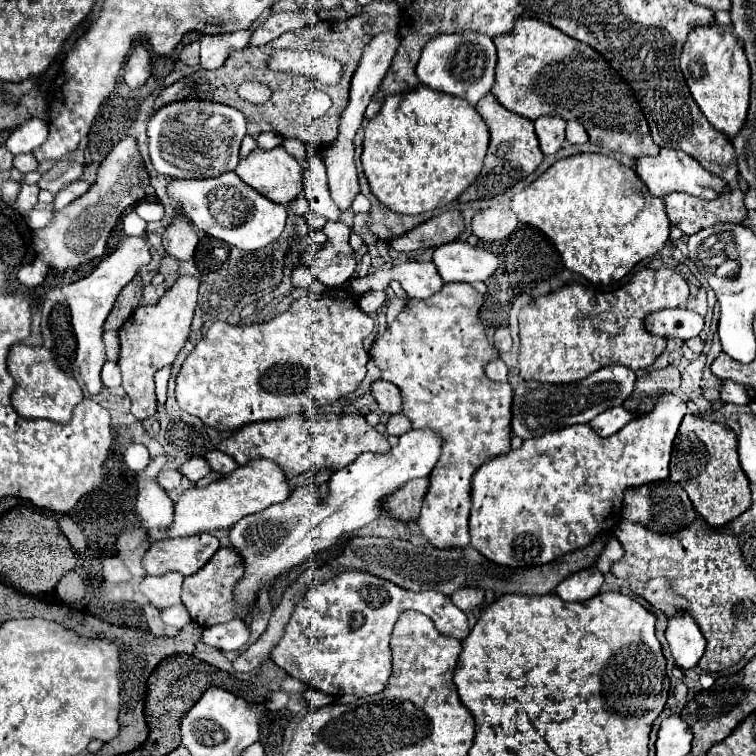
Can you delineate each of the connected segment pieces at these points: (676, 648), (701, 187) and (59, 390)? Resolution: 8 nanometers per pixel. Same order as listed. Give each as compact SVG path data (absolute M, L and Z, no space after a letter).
M676 613L668 619L666 627L666 641L670 645L670 653L678 667L692 669L698 665L700 657L704 655L706 639L700 633L698 625L688 613Z
M662 149L660 155L656 155L656 157L640 157L636 161L636 173L644 181L648 191L660 199L666 199L666 195L670 195L674 191L688 193L698 199L716 199L718 195L724 195L726 191L730 191L728 183L724 179L720 179L714 173L708 173L706 169L702 169L702 165L698 161L694 161L684 151L676 151L676 149Z
M22 343L14 345L8 355L8 371L16 381L12 407L26 419L50 419L56 423L70 423L74 407L84 399L78 381L64 373L54 363L52 353L44 347L28 347Z

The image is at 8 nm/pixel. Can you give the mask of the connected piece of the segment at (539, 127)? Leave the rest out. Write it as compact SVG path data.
M538 117L534 121L540 149L544 155L554 155L564 145L564 127L566 121L558 117Z

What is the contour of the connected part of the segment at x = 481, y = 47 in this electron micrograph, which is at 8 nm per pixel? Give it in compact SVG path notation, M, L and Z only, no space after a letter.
M462 31L462 45L426 45L416 65L416 75L422 85L476 105L494 85L494 67L496 47L492 39L474 31Z

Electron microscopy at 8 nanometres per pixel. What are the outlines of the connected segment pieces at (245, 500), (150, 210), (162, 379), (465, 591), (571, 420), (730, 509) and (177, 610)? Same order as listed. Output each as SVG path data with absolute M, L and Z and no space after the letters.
M268 459L250 461L244 467L238 467L234 473L224 475L222 479L206 485L206 487L190 487L182 491L178 501L174 503L174 527L170 527L170 535L162 535L162 539L176 539L176 537L190 537L204 531L228 529L238 519L260 513L262 509L286 501L290 495L286 477L282 475L280 467Z
M142 201L134 209L144 221L160 221L164 217L164 207L158 201Z
M172 365L162 367L154 377L154 381L156 381L156 397L158 397L160 403L166 401L166 385L168 385L168 379L170 379L170 369L172 369Z
M462 587L452 595L452 601L462 609L462 611L470 611L474 607L478 607L484 601L484 591L476 589L476 587Z
M608 365L590 377L568 383L568 385L546 385L538 381L524 381L514 391L512 403L512 431L522 439L542 437L544 433L558 431L576 423L590 423L596 415L604 413L610 407L622 405L624 399L632 393L636 373L624 365Z
M686 415L674 439L670 481L680 483L694 509L712 527L722 527L750 507L750 483L738 461L738 435L720 423L706 421L698 415Z
M184 605L168 607L168 609L160 611L160 617L162 617L162 621L164 621L166 625L172 625L172 627L176 627L176 629L182 629L184 625L188 625L188 623L192 621Z

